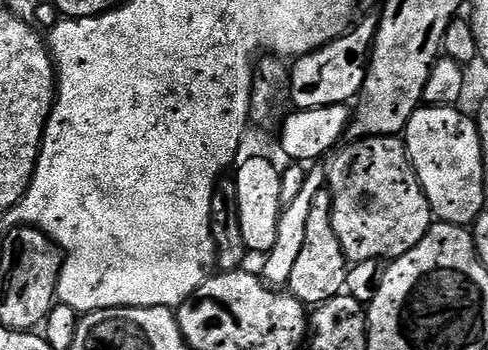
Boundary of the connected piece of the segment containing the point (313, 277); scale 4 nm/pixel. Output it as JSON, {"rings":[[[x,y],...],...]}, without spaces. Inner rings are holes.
{"rings":[[[324,188],[317,191],[317,199],[313,199],[313,207],[309,207],[309,223],[305,227],[305,243],[301,246],[301,255],[293,266],[289,292],[304,307],[324,305],[329,299],[340,296],[346,290],[348,270],[349,262],[337,239],[337,231],[333,231],[331,195]]]}

